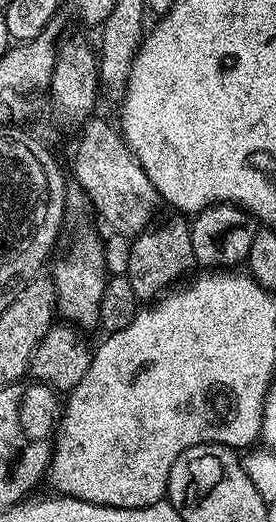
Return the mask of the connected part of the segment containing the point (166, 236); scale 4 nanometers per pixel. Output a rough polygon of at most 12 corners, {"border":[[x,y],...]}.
{"border":[[187,218],[129,242],[124,275],[139,302],[177,286],[196,262]]}

